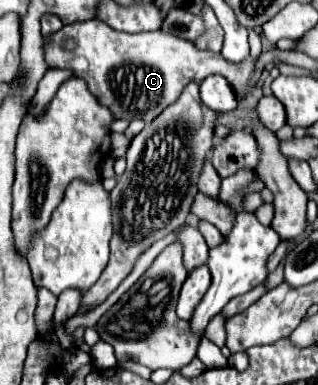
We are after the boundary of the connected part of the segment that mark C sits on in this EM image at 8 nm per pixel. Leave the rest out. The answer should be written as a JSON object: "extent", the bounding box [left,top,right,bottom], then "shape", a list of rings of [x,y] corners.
{"extent":[43,18,255,124],"shape":[[[99,18],[63,26],[57,34],[49,36],[49,42],[45,42],[43,48],[49,68],[73,70],[73,74],[85,80],[90,92],[97,94],[99,102],[107,104],[117,118],[143,118],[147,124],[177,100],[189,80],[201,82],[211,74],[225,76],[243,100],[249,94],[247,82],[255,68],[255,58],[245,60],[245,64],[229,64],[227,60],[221,60],[221,54],[197,50],[191,42],[169,32],[153,30],[125,34],[109,28]]]}

